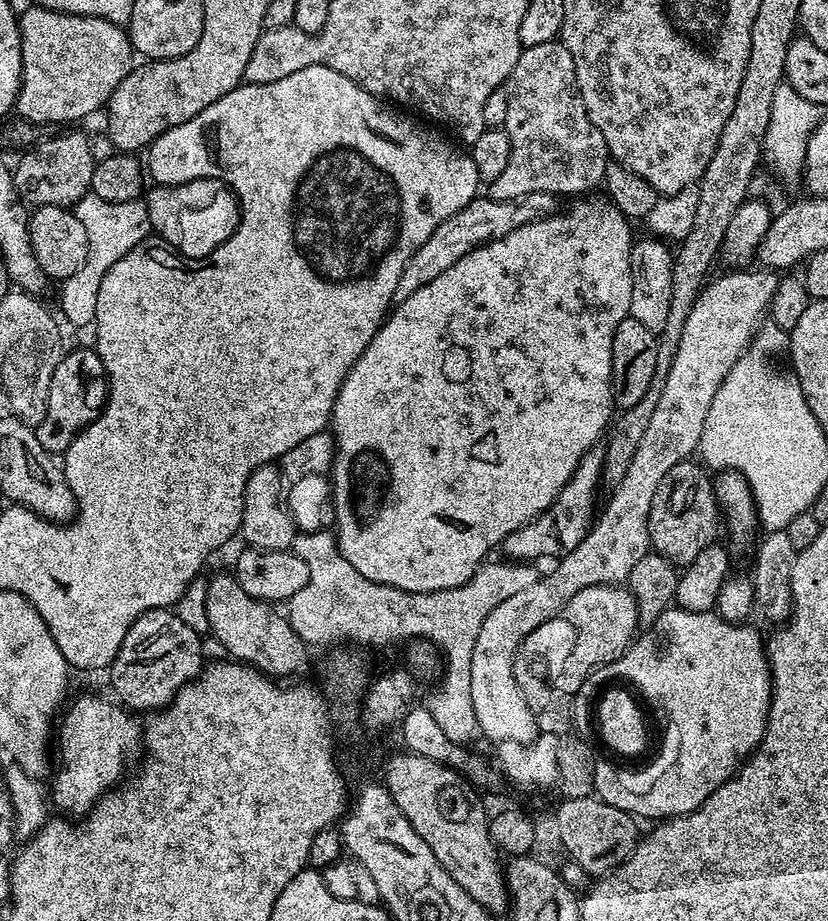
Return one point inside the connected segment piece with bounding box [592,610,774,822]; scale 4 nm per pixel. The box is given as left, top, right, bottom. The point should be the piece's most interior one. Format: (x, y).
(712, 679)

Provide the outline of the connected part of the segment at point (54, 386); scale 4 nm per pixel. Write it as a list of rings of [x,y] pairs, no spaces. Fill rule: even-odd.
[[[91,347],[76,348],[72,353],[61,355],[58,366],[54,370],[54,378],[50,378],[50,394],[46,398],[46,414],[42,422],[35,425],[34,431],[38,442],[53,454],[63,454],[67,452],[70,442],[84,429],[90,422],[99,418],[108,399],[108,377],[104,375],[104,363],[102,358]]]

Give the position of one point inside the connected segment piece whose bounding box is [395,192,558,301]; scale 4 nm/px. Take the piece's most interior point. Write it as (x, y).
(483, 219)

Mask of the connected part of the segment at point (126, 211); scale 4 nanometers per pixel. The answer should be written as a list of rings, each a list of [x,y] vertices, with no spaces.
[[[86,195],[74,205],[74,211],[78,222],[86,229],[86,262],[82,262],[82,270],[78,274],[70,274],[59,285],[60,288],[60,312],[59,315],[69,320],[76,328],[84,328],[95,325],[96,307],[98,306],[98,290],[102,290],[102,278],[138,242],[149,239],[152,227],[148,221],[148,205],[143,199],[127,200],[126,202],[106,202],[106,198],[98,198],[94,195]]]

